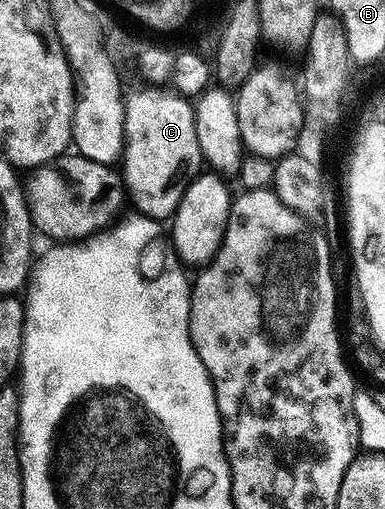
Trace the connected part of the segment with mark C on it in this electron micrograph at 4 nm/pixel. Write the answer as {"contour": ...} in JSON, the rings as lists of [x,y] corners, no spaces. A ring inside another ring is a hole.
{"contour":[[[144,88],[138,94],[128,95],[125,103],[125,149],[119,159],[119,170],[123,175],[123,186],[127,191],[128,201],[134,202],[136,209],[144,214],[146,218],[156,218],[158,220],[172,219],[173,214],[177,210],[177,206],[181,203],[183,192],[193,183],[193,179],[203,170],[203,159],[201,157],[201,149],[199,148],[199,136],[197,135],[197,115],[195,106],[188,97],[178,96],[176,93],[168,92],[164,94],[161,88]]]}

